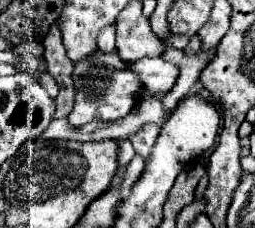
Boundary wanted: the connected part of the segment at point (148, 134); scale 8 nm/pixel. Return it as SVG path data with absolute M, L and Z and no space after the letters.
M153 123L145 125L137 135L133 135L131 143L133 143L137 155L141 155L145 161L149 161L151 149L153 149L157 137L159 137L159 125L153 125Z

